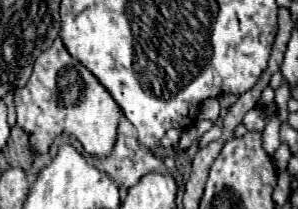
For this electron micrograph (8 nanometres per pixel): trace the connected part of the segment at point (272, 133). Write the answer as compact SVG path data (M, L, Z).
M273 112L269 124L263 130L263 148L267 150L267 154L273 154L279 148L279 144L281 144L281 140L279 140L279 126L281 126L279 114Z

